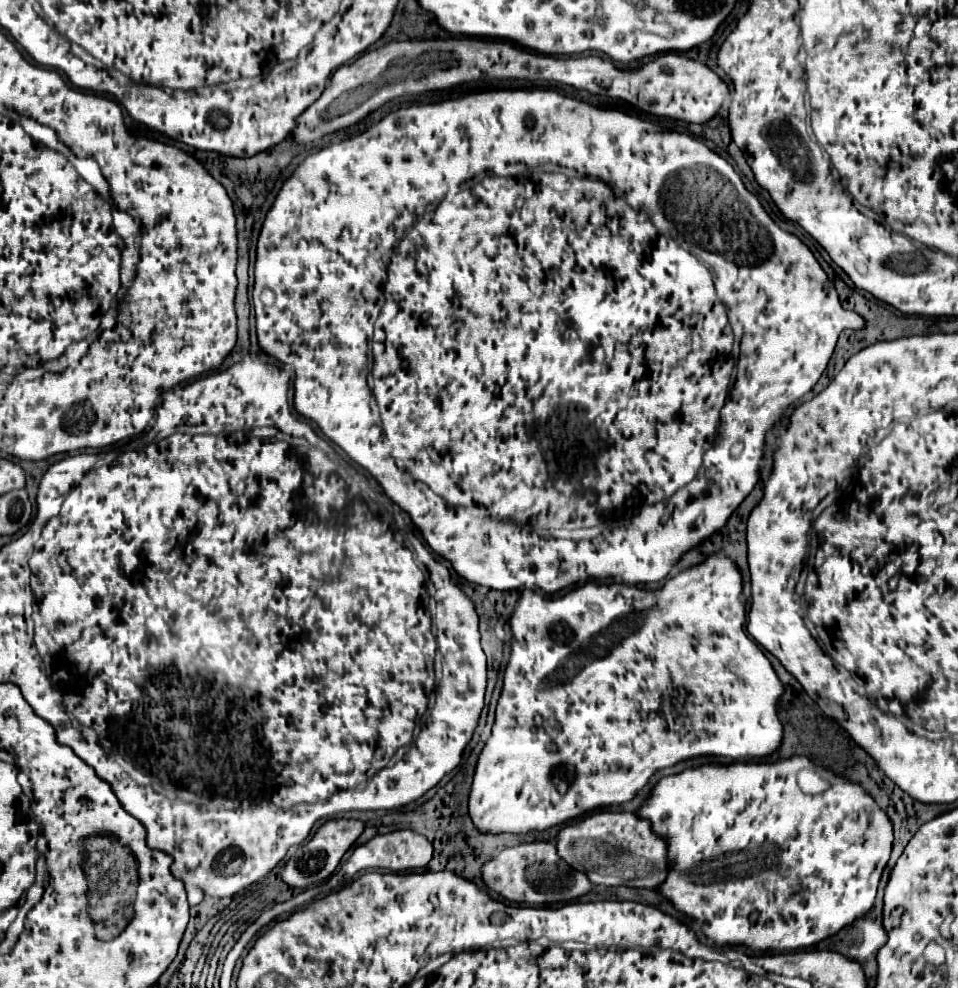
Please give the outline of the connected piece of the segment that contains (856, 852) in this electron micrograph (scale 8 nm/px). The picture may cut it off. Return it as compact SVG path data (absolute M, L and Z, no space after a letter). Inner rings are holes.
M793 756L785 760L775 762L733 762L729 766L725 764L705 764L701 768L685 770L681 774L665 776L661 778L655 788L651 790L651 796L641 804L641 808L635 812L635 816L649 820L655 834L659 838L667 838L667 854L671 854L671 870L667 872L667 878L663 886L657 890L687 918L697 922L703 930L703 934L719 946L749 946L753 950L799 950L815 946L817 942L837 934L841 928L849 926L857 918L863 918L875 904L877 886L881 880L881 872L891 856L893 846L893 824L889 816L877 806L877 802L867 794L859 784L847 780L845 776L837 776L833 772L827 772L827 778L831 782L829 790L817 796L803 794L797 786L797 772L805 766L811 766L807 756Z

